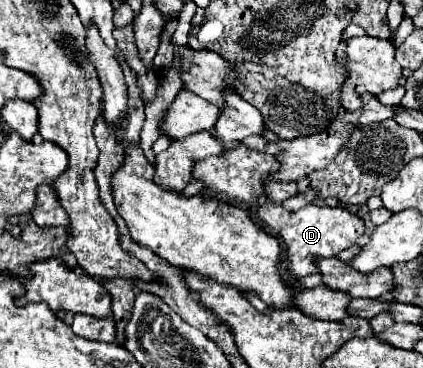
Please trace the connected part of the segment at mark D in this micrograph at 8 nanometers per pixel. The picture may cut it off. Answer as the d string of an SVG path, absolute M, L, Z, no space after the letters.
M261 201L259 203L259 219L265 221L271 227L271 233L283 241L285 245L285 261L287 269L297 275L315 275L319 273L319 267L315 267L315 259L319 257L335 257L339 251L343 251L350 246L356 245L357 240L365 233L365 223L361 217L355 213L337 207L317 207L317 205L305 205L299 211L287 211L283 205L273 203L273 201Z

